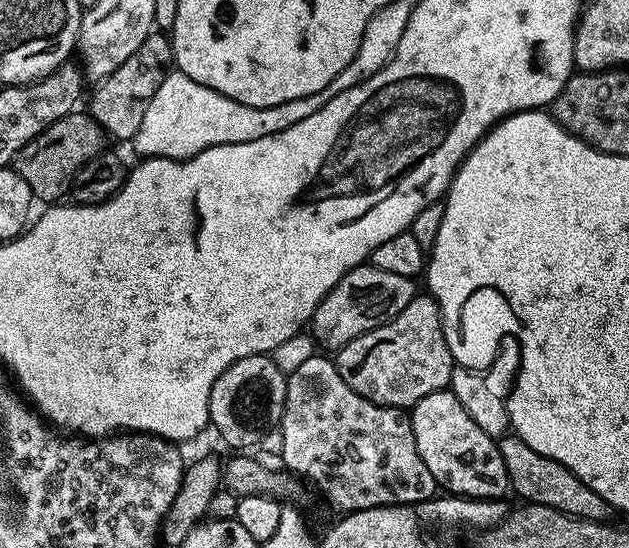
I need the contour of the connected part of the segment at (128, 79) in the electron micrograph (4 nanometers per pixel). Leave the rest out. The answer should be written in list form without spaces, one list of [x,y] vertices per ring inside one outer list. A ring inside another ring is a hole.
[[[154,30],[145,39],[143,46],[139,46],[139,50],[135,50],[135,54],[131,54],[131,58],[127,58],[127,62],[123,62],[119,70],[115,70],[115,74],[94,87],[97,89],[89,100],[87,111],[105,132],[106,137],[113,139],[114,136],[117,140],[132,141],[133,135],[139,130],[139,122],[143,122],[147,102],[151,102],[155,90],[159,90],[172,64],[173,46],[170,37],[164,31]]]

